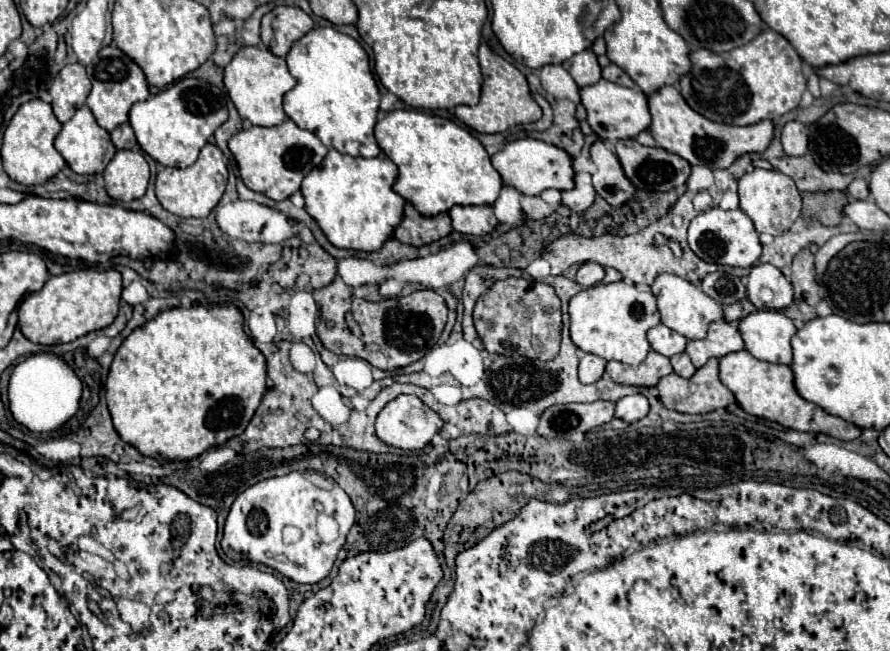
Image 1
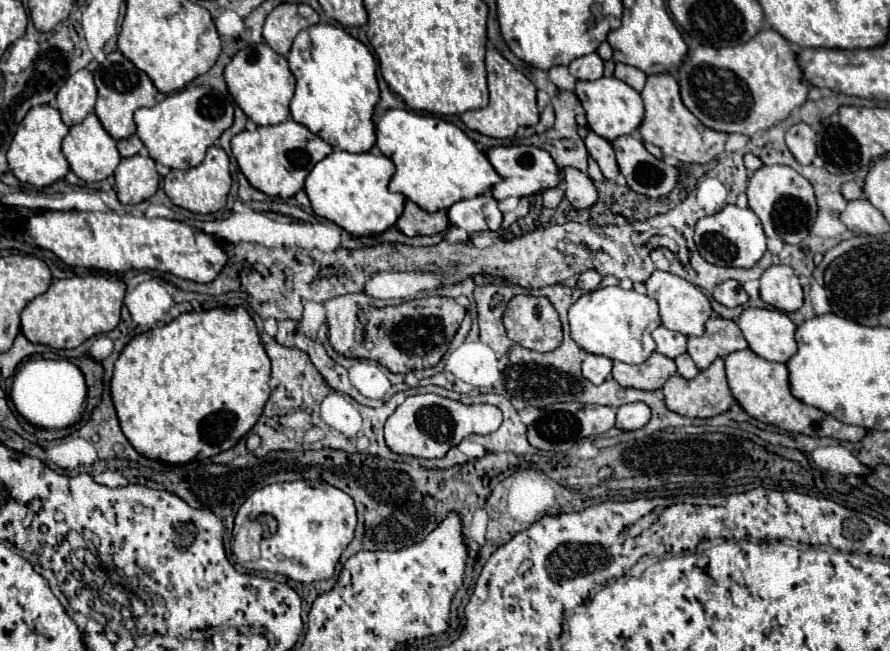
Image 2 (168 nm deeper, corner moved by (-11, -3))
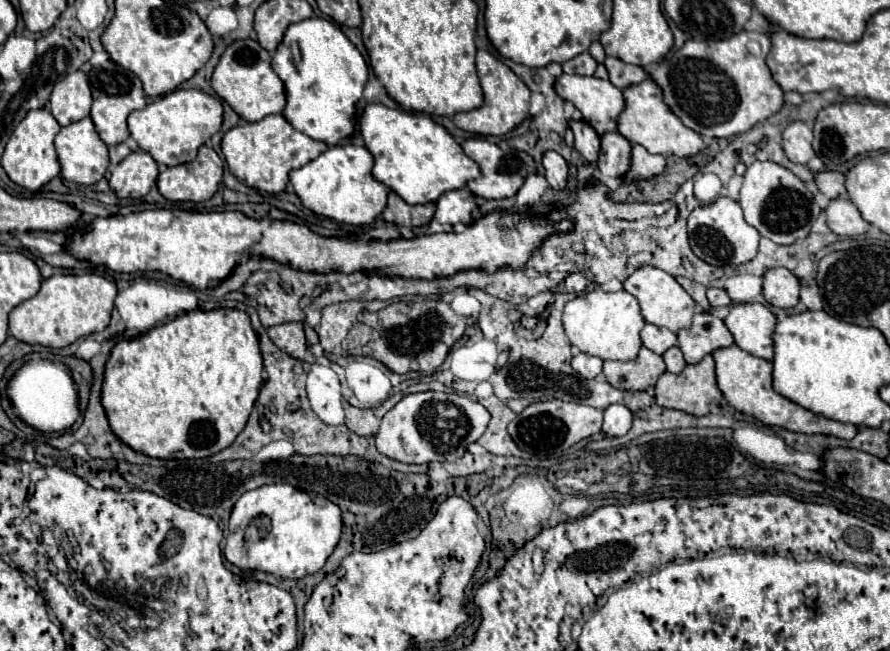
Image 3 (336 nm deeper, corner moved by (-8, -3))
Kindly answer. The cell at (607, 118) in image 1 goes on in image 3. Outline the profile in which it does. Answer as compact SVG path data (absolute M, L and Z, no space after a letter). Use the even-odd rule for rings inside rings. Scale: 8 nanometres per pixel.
M563 73L555 81L555 91L565 101L571 101L599 135L617 131L617 117L625 109L625 97L611 81Z

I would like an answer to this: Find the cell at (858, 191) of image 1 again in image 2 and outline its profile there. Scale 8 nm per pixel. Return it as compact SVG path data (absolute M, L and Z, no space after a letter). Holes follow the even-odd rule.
M848 181L848 183L844 183L842 185L842 195L844 195L844 199L848 199L848 201L852 201L852 199L860 199L864 193L862 193L862 187L858 185L858 183L854 183L854 181Z

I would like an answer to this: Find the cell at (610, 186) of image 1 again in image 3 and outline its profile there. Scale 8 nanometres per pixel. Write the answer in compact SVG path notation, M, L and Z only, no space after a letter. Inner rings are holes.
M569 121L573 133L575 133L575 149L589 161L597 163L597 153L601 153L601 139L593 131L593 127L585 121Z

